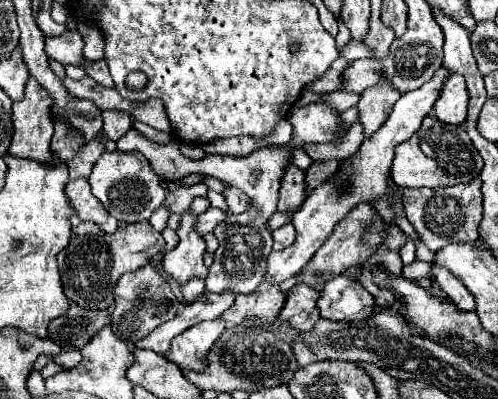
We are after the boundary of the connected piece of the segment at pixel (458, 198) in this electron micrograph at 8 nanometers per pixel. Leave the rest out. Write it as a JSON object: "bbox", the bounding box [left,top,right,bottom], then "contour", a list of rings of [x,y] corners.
{"bbox":[403,179,481,251],"contour":[[[481,179],[453,187],[403,189],[403,209],[421,241],[431,251],[437,251],[449,243],[477,241],[477,227],[481,223]]]}

